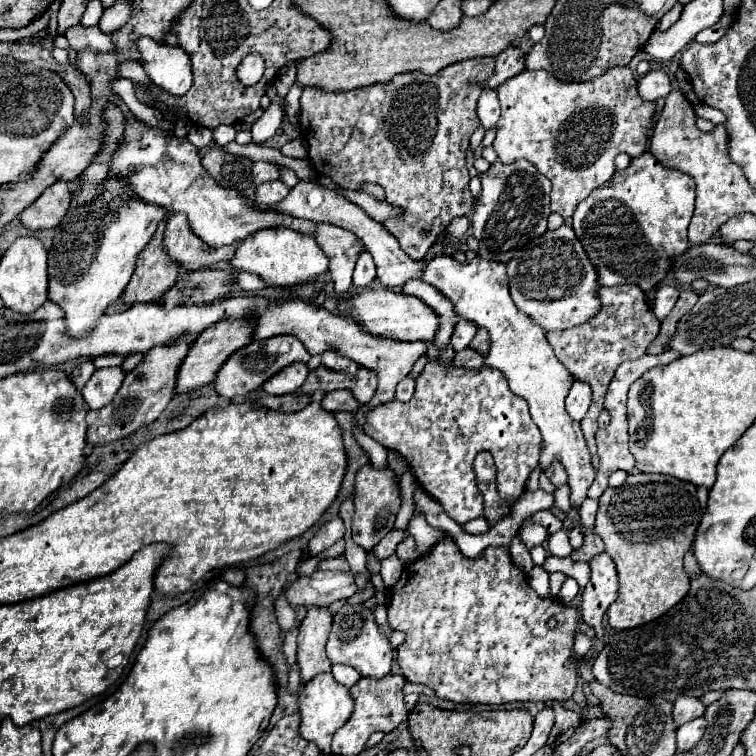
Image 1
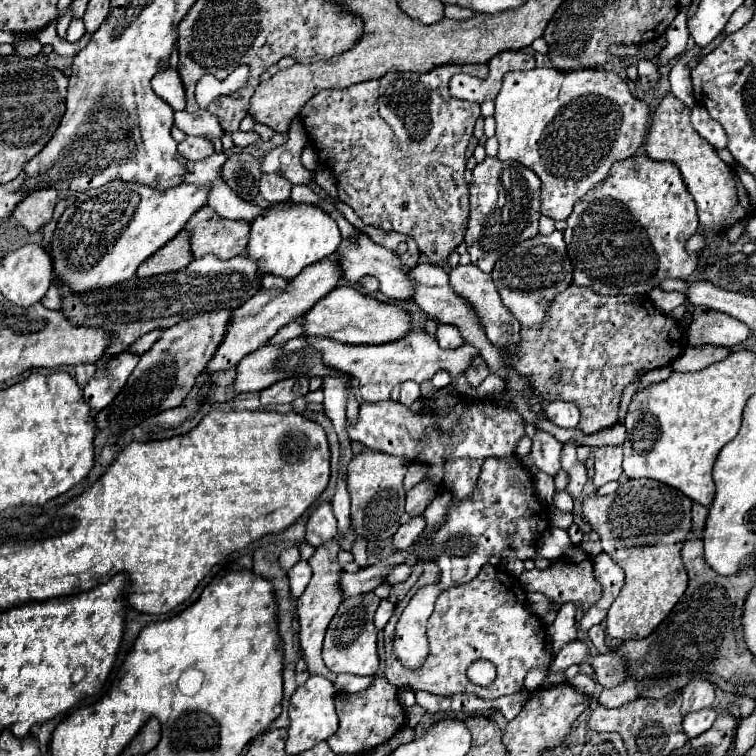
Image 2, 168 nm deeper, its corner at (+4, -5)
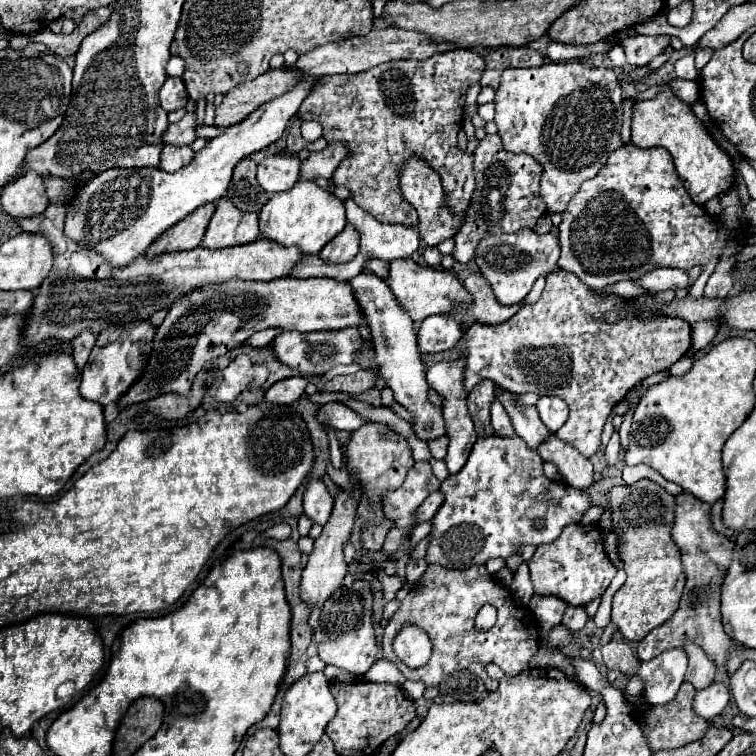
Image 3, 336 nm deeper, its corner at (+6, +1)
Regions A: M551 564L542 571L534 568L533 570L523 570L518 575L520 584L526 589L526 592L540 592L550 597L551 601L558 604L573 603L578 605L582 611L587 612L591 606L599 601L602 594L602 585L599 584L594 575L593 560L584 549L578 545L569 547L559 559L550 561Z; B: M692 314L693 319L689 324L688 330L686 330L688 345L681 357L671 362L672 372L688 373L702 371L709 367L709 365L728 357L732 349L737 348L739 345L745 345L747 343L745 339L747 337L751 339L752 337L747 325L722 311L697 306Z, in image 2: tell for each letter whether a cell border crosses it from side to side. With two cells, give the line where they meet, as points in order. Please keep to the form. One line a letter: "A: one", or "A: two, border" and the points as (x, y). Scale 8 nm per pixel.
A: one
B: two, border (688, 345), (695, 347), (714, 345), (731, 349)

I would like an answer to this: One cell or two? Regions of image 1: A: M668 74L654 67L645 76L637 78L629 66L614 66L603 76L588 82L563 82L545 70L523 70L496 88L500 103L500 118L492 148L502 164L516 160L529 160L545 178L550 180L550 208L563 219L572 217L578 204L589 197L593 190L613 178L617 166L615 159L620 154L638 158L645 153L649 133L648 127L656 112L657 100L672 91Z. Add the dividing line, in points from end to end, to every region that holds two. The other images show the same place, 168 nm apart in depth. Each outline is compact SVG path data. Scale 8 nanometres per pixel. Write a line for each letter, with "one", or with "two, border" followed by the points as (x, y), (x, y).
A: two, border (638, 78), (638, 95), (642, 99), (654, 103)

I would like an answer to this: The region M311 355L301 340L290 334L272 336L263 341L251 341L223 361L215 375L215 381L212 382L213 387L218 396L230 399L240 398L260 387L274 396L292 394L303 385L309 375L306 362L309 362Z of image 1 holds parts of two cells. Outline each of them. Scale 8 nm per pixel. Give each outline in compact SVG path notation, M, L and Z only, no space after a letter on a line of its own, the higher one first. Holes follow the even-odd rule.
M290 334L272 336L272 338L263 341L251 341L243 348L235 350L223 361L215 375L215 381L212 382L213 387L218 396L230 399L240 398L262 387L266 380L269 380L271 376L281 371L285 366L295 362L309 362L311 355L301 340Z
M304 362L289 364L271 376L269 380L266 380L262 384L263 390L274 396L292 394L303 385L303 381L307 379L309 372L309 367Z

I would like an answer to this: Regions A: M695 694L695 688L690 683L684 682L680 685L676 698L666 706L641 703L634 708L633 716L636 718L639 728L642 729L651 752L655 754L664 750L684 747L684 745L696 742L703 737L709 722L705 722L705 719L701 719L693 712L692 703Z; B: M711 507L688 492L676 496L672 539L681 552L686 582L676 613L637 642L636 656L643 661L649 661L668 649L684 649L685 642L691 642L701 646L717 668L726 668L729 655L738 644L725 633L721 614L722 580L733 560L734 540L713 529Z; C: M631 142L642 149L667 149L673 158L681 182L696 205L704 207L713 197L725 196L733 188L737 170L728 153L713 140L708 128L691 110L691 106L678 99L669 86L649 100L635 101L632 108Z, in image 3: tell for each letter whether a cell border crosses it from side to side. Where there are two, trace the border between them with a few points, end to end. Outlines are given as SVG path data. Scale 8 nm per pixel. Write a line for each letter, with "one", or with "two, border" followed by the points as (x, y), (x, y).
A: one
B: one
C: one

